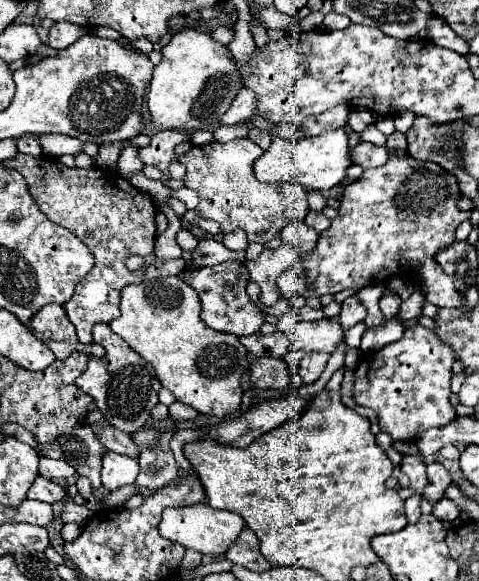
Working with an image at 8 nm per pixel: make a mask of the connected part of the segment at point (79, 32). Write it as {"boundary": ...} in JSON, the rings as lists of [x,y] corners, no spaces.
{"boundary":[[[56,22],[50,28],[50,46],[56,50],[64,50],[66,46],[72,46],[84,34],[86,34],[86,28],[82,26],[76,26],[72,22]]]}

